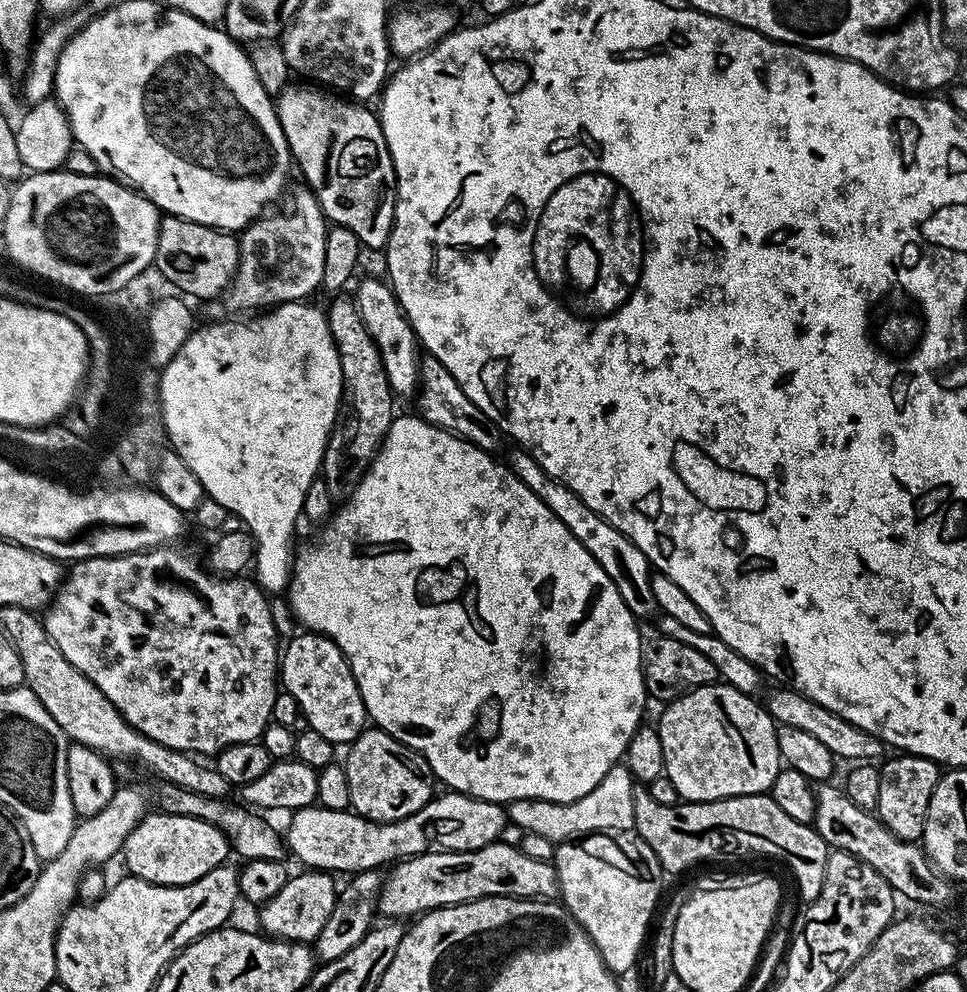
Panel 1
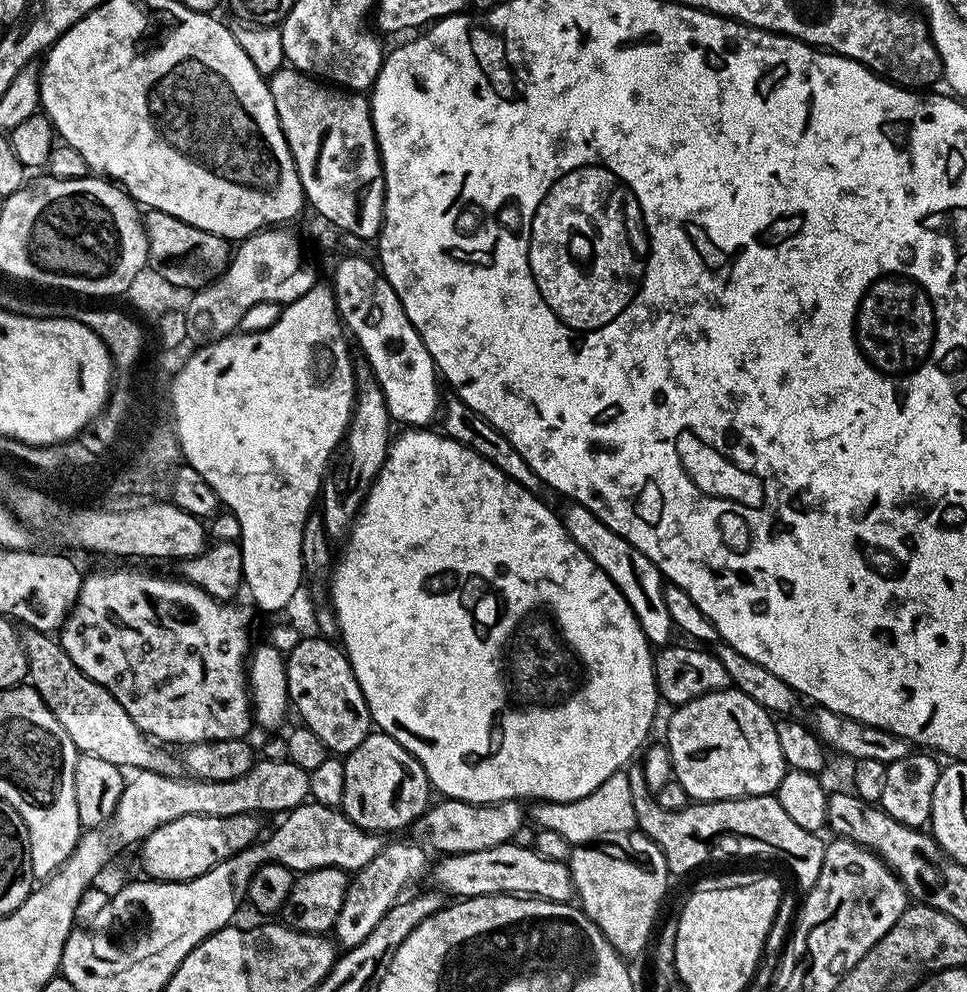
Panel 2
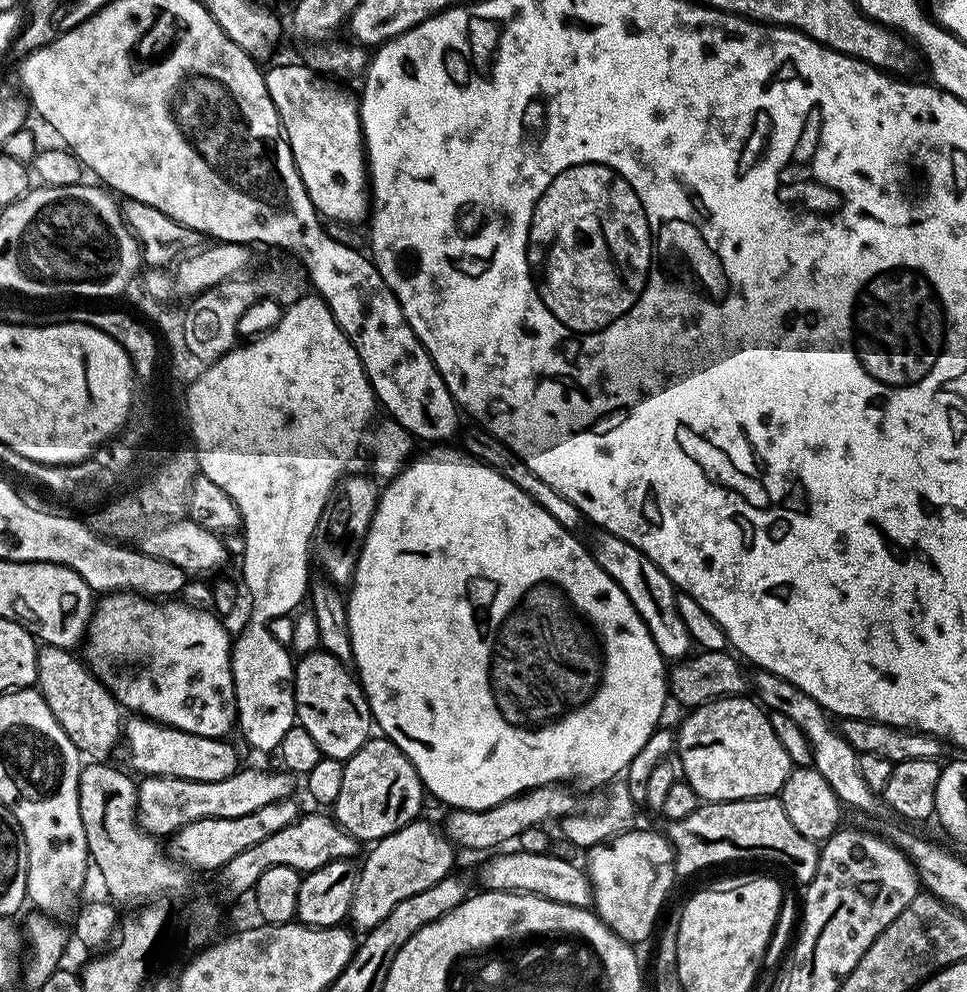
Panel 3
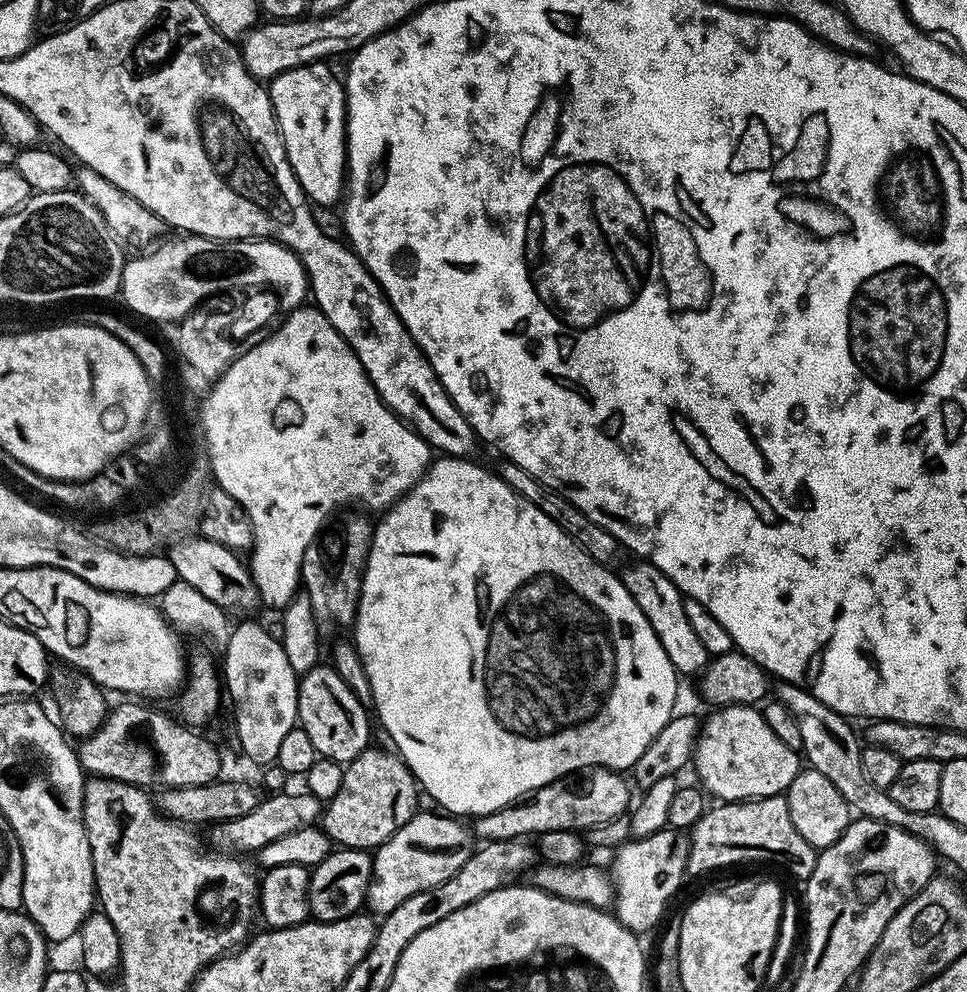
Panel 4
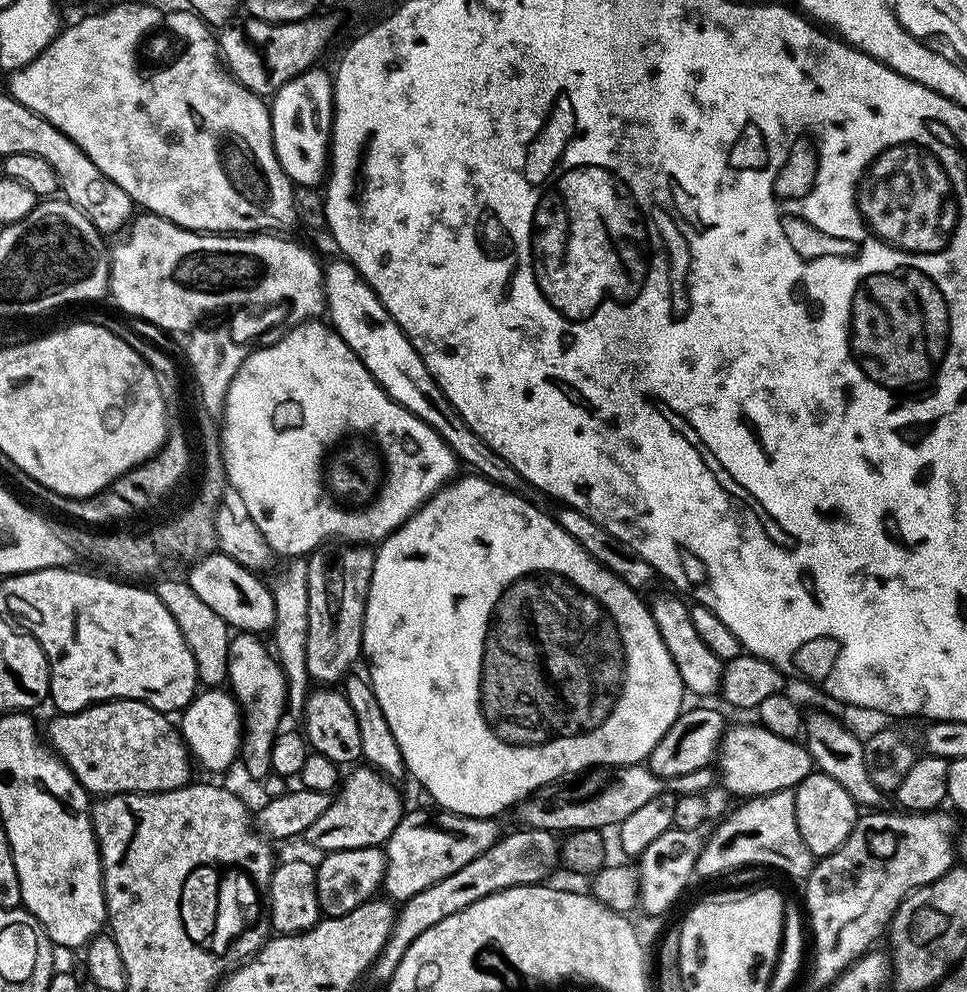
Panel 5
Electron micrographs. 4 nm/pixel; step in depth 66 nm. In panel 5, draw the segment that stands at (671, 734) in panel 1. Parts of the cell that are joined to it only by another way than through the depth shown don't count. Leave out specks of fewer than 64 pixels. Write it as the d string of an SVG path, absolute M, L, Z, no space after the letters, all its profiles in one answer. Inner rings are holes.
M760 723L736 724L727 729L720 737L718 745L718 780L728 792L740 796L736 798L751 798L753 796L765 796L771 792L787 792L795 789L796 785L802 782L814 771L814 765L807 747L796 740L783 740L778 734L770 734Z

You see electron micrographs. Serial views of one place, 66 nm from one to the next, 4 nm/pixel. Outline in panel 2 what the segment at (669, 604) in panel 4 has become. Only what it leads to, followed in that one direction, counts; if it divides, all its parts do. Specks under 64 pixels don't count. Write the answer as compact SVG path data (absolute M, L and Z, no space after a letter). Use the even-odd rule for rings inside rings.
M569 503L567 507L568 509L562 512L562 519L570 538L574 538L574 542L578 542L578 546L582 546L582 550L586 550L590 559L612 579L614 586L618 586L630 610L634 610L649 645L667 645L673 639L674 625L670 618L670 610L666 610L666 598L664 597L666 581L654 566L654 562L650 562L650 558L646 558L642 550L626 542L626 538L614 534L614 530L610 530L610 526L601 522L586 506Z

